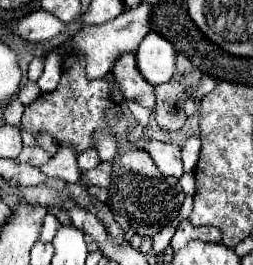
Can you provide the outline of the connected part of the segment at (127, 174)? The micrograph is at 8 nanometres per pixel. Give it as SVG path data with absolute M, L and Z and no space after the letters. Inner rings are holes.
M135 149L115 157L107 205L111 209L117 209L113 213L117 217L125 217L137 235L141 237L157 235L165 225L169 225L177 217L183 199L185 195L179 185L179 179L161 175L157 165L145 151Z

